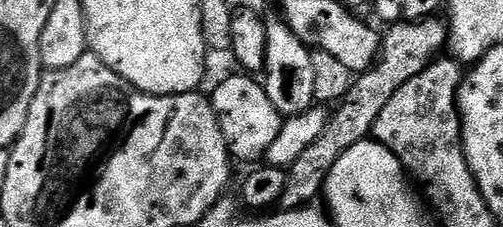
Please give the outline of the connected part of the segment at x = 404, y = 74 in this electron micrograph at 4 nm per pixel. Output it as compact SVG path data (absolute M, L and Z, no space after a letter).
M431 16L428 18L419 18L417 20L403 20L395 22L389 27L387 34L383 33L380 38L378 47L378 59L374 65L368 67L362 74L357 75L350 83L350 90L337 103L338 110L329 115L326 120L324 132L320 132L320 137L305 150L301 156L295 160L286 170L286 183L284 184L284 196L280 203L282 210L301 210L309 207L314 197L321 195L326 187L328 172L332 168L332 164L336 164L336 160L340 160L340 156L344 156L344 152L348 152L348 148L352 148L352 144L360 144L367 141L373 135L374 125L380 116L380 112L384 112L384 104L388 104L388 100L392 100L392 96L396 96L396 92L400 88L404 88L404 84L408 84L408 80L412 80L416 76L420 76L420 72L424 72L429 68L430 63L439 57L438 53L443 53L446 47L446 36L448 26L445 21L441 22L441 17Z

